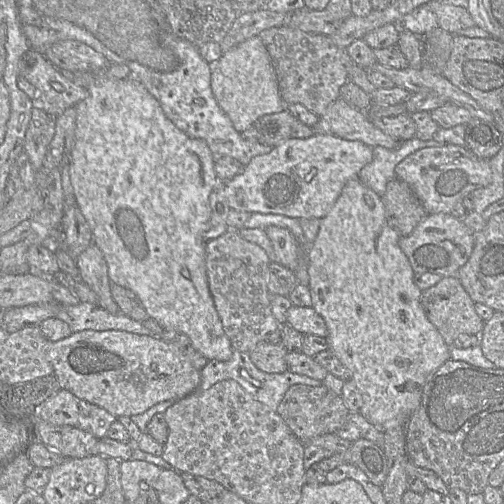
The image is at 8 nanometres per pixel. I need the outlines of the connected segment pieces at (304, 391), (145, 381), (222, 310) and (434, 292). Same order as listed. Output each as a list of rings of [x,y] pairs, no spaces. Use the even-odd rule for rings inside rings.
[[[304,384],[290,386],[277,412],[300,440],[310,440],[316,436],[335,433],[348,422],[350,414],[342,397],[323,384],[320,386]]]
[[[83,330],[62,340],[48,343],[47,357],[62,389],[108,411],[114,417],[131,417],[163,401],[177,401],[196,391],[201,371],[192,366],[177,345],[170,345],[152,335],[120,330]]]
[[[228,230],[206,242],[205,266],[208,286],[223,329],[232,348],[251,352],[265,336],[280,328],[273,316],[267,287],[270,260],[265,251],[243,239],[237,230]]]
[[[457,276],[442,277],[436,285],[422,291],[420,302],[427,319],[435,326],[448,346],[453,346],[461,334],[480,335],[485,325],[475,310],[474,301]]]

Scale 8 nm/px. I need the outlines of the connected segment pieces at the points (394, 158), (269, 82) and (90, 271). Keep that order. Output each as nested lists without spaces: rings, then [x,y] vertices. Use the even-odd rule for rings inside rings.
[[[415,137],[402,142],[396,149],[373,147],[373,159],[361,169],[358,178],[365,186],[382,197],[386,192],[388,182],[395,178],[395,168],[398,163],[420,149],[443,145],[447,143],[434,140],[423,141]]]
[[[254,36],[223,53],[216,63],[211,65],[211,89],[221,110],[229,117],[233,127],[239,133],[252,126],[265,115],[282,112],[286,104],[279,92],[276,73],[269,53],[259,36]]]
[[[91,244],[76,259],[82,280],[96,293],[98,305],[112,313],[119,313],[119,307],[110,292],[111,281],[108,277],[108,268],[101,250]]]

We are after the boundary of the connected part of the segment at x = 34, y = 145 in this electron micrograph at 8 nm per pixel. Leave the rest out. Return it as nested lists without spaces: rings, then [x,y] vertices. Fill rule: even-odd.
[[[36,104],[31,112],[23,146],[23,151],[27,153],[35,172],[43,165],[45,154],[54,133],[54,118]]]

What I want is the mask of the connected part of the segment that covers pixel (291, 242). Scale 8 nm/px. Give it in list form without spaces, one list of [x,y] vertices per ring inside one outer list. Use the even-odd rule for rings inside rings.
[[[269,226],[265,233],[272,243],[278,264],[295,271],[300,264],[300,246],[293,234],[286,228]]]

